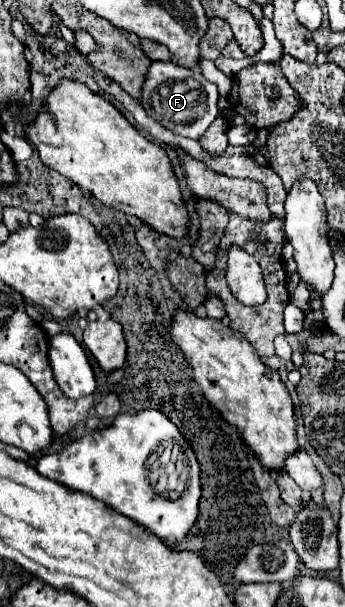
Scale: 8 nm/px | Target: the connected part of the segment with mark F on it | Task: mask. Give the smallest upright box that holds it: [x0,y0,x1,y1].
[142,62,218,140]

